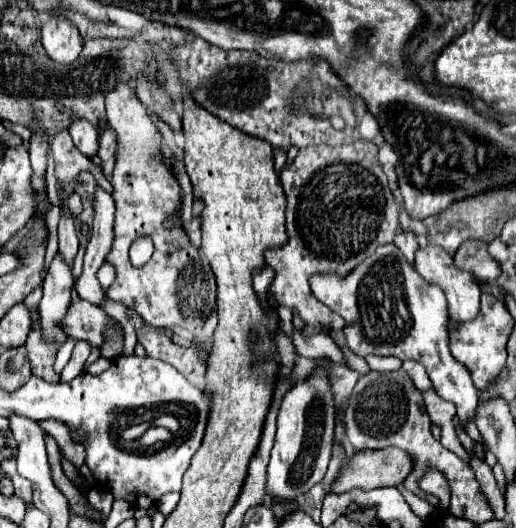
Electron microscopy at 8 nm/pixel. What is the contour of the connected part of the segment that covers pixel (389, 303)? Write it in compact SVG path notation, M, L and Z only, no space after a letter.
M394 243L378 247L372 257L360 263L344 279L336 275L314 275L310 285L324 305L346 319L344 337L352 353L360 357L392 355L402 361L412 359L422 363L436 393L456 405L460 423L464 425L466 419L474 419L478 389L474 387L468 369L464 369L450 353L448 301L440 287L424 283Z

